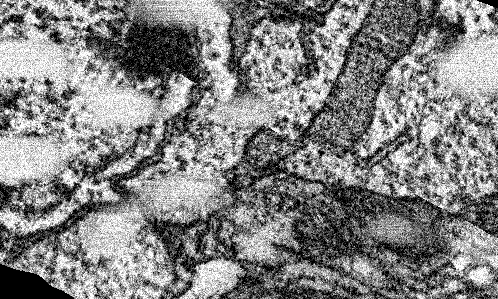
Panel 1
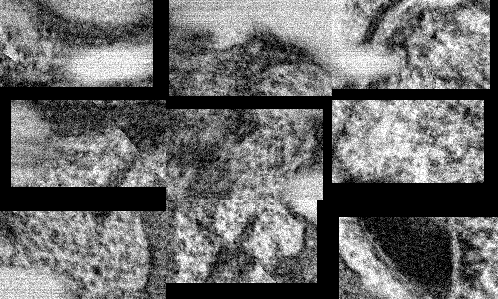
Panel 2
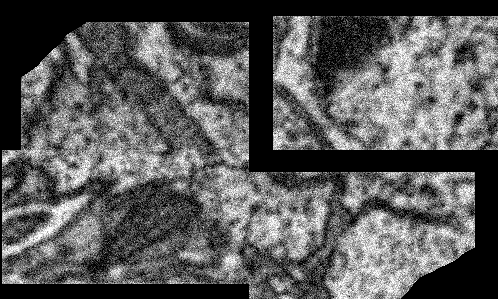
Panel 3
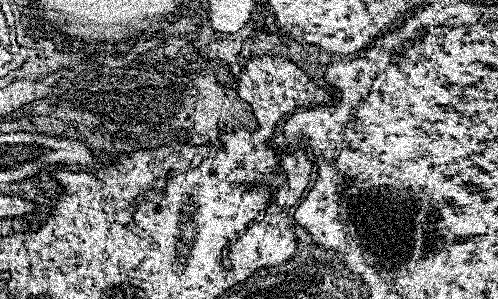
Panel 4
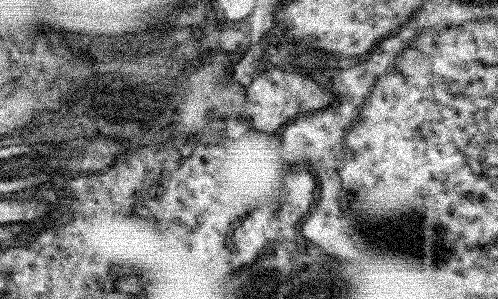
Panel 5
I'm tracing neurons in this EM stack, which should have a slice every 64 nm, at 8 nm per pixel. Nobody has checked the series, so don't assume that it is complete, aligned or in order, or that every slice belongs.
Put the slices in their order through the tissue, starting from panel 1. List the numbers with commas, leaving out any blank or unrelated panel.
1, 2, 3, 4, 5

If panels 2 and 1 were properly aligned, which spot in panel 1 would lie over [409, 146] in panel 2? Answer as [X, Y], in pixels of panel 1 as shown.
[80, 96]

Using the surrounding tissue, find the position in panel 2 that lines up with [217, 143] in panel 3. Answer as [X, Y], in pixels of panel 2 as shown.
[215, 200]

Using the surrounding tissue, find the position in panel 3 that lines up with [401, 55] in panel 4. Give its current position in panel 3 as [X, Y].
[402, 181]

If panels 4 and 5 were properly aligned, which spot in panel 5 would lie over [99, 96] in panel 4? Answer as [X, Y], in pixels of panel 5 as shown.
[95, 97]

